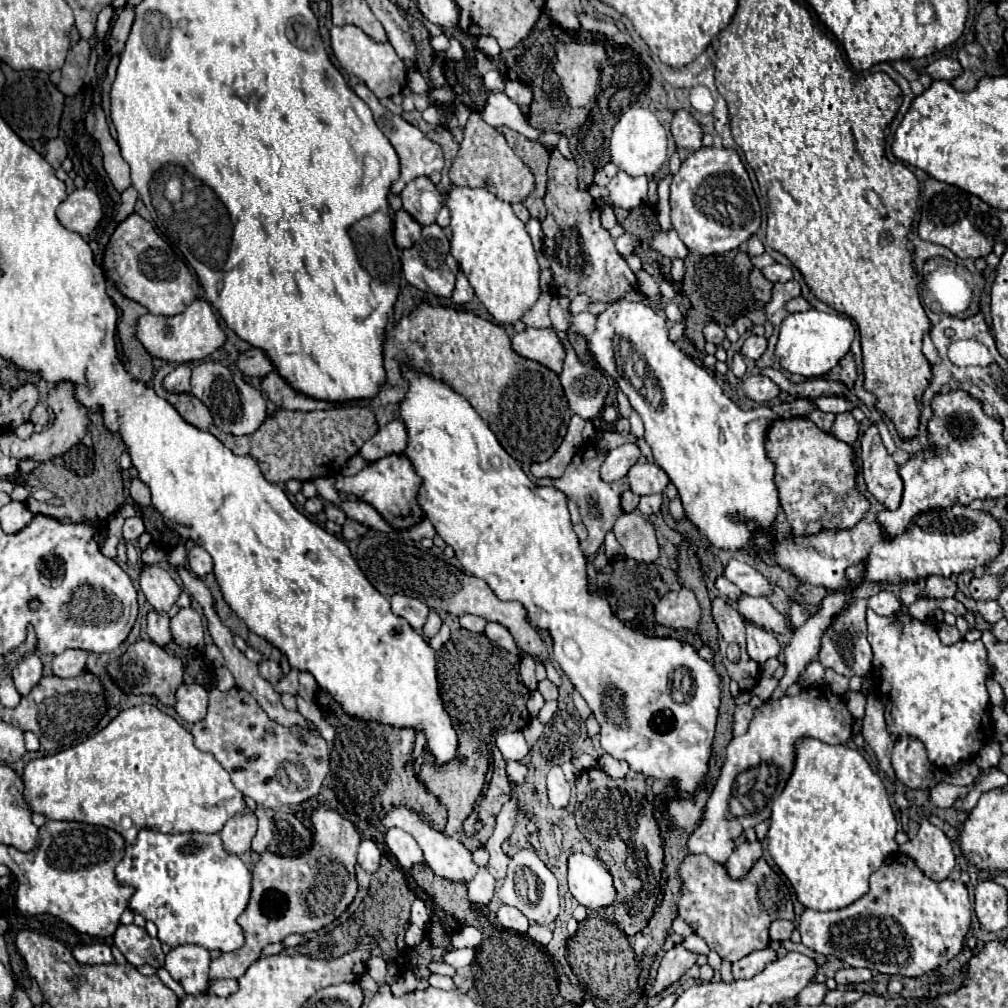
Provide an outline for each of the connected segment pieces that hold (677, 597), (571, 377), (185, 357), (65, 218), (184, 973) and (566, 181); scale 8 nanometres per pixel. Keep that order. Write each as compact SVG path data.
M690 589L666 593L654 607L654 621L672 629L696 631L700 623L700 607Z
M564 341L564 347L566 347L566 359L564 359L564 369L560 373L560 383L564 387L570 409L585 421L582 432L584 441L593 443L597 435L592 419L600 413L604 405L608 393L608 379L602 371L598 373L598 369L582 365L576 359L576 353L568 341Z
M206 299L192 301L184 313L174 315L174 317L156 317L150 313L142 315L138 321L136 337L142 341L144 349L152 357L160 357L172 363L188 363L188 361L204 359L226 343L226 333L220 327L216 313L212 311Z
M76 189L56 211L58 221L74 233L88 237L102 219L102 205L96 193L90 189Z
M180 945L166 955L164 967L178 981L186 993L198 995L208 989L210 953L200 945Z
M558 149L550 155L548 167L548 187L546 187L546 209L548 215L542 221L544 229L544 255L550 261L550 271L554 277L552 293L574 299L576 295L586 295L594 303L610 303L632 291L638 291L636 275L616 251L612 235L600 223L600 211L588 191L582 191L576 181L578 167L560 155Z

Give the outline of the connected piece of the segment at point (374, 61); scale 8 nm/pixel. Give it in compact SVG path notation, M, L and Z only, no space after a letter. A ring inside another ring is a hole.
M342 25L342 27L332 27L330 31L332 35L332 51L336 55L336 59L340 61L340 65L356 75L360 81L364 81L368 85L368 89L378 97L392 97L396 93L400 93L406 87L406 69L402 59L396 55L394 47L386 41L386 43L378 43L372 37L368 37L360 27L356 25Z

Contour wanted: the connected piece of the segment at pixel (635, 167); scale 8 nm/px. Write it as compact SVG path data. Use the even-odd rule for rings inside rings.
M632 105L622 113L622 117L618 119L618 123L612 129L610 161L632 177L638 177L638 175L650 177L650 175L656 175L660 171L662 163L666 161L666 143L668 143L666 131L660 125L660 121L656 119L656 115L646 107Z

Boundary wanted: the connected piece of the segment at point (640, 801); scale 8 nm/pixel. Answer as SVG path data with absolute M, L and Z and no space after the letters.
M588 769L580 773L580 777L576 779L576 789L578 789L578 803L576 803L578 827L590 841L598 857L610 869L614 877L614 887L618 891L618 899L614 901L614 905L606 909L606 917L614 921L616 927L620 927L626 935L636 935L648 925L654 913L660 895L660 879L664 871L664 839L660 837L660 827L656 819L656 795L648 783L648 777L632 769L622 779L612 779L602 769Z

